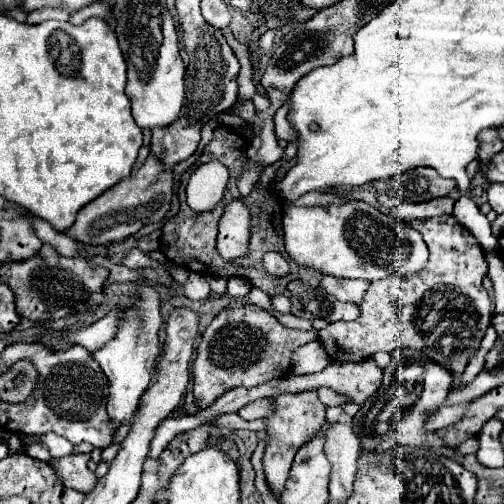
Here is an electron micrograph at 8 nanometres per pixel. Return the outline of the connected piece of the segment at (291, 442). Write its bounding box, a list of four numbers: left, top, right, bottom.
[264,390,326,494]

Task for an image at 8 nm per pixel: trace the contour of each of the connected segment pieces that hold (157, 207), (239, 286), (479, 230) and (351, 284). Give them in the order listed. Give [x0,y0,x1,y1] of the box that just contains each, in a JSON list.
[[66,154,172,244],[228,278,250,298],[452,196,498,254],[320,276,368,304]]

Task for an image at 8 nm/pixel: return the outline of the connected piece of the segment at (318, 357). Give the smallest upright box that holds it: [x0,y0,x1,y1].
[292,342,328,374]

